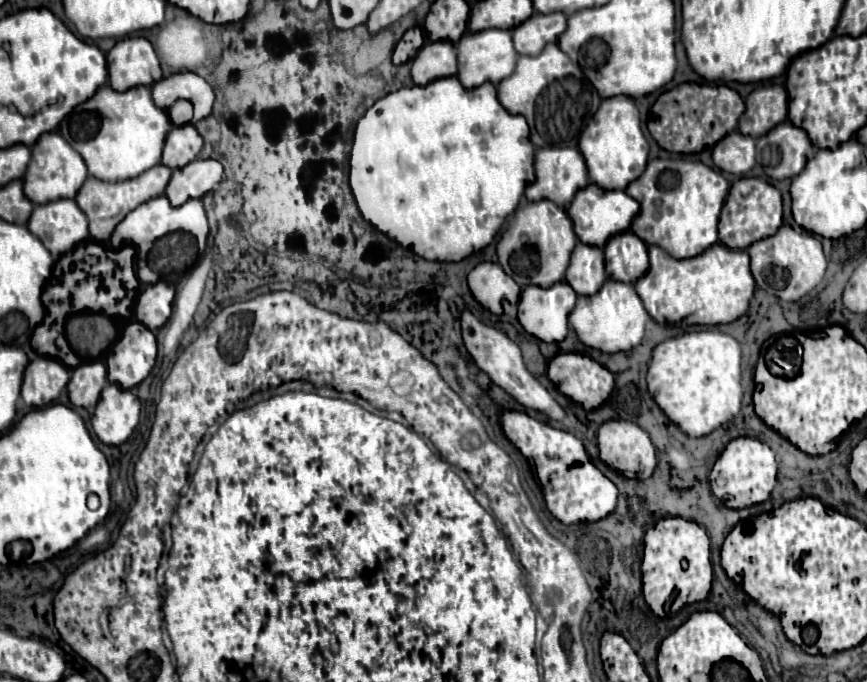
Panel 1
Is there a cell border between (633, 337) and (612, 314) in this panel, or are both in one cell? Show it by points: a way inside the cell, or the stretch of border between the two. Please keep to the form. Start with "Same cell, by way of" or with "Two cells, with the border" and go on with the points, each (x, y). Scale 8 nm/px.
Same cell, by way of (620, 328)

